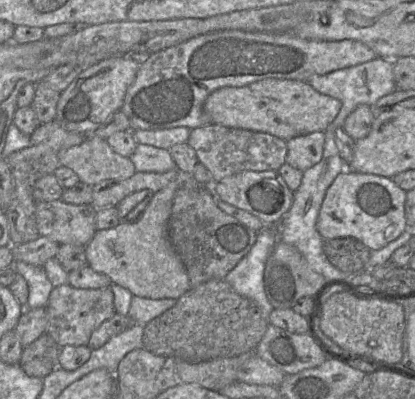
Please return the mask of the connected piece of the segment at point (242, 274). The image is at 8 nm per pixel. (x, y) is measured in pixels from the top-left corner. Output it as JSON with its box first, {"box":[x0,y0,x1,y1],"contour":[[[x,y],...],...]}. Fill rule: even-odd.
{"box":[224,225,277,321],"contour":[[[266,225],[263,229],[258,231],[256,242],[250,249],[248,254],[244,256],[240,260],[240,262],[224,278],[224,280],[228,284],[230,284],[239,294],[254,301],[260,308],[263,317],[267,321],[271,312],[275,308],[266,296],[263,277],[266,260],[277,241],[277,230],[275,230],[275,227]]]}

